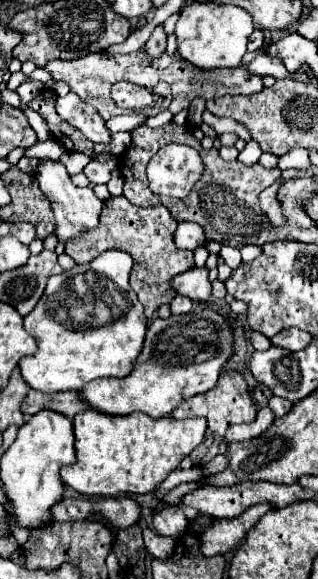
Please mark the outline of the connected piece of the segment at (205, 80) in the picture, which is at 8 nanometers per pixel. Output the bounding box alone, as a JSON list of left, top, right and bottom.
[44,51,262,119]

